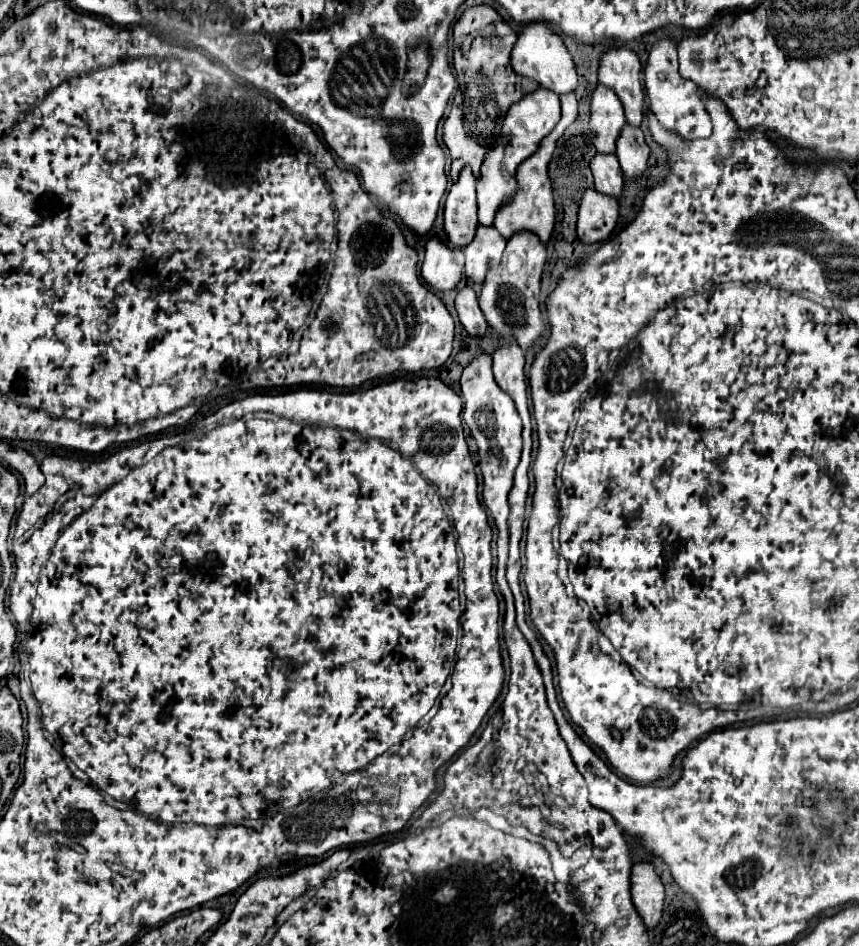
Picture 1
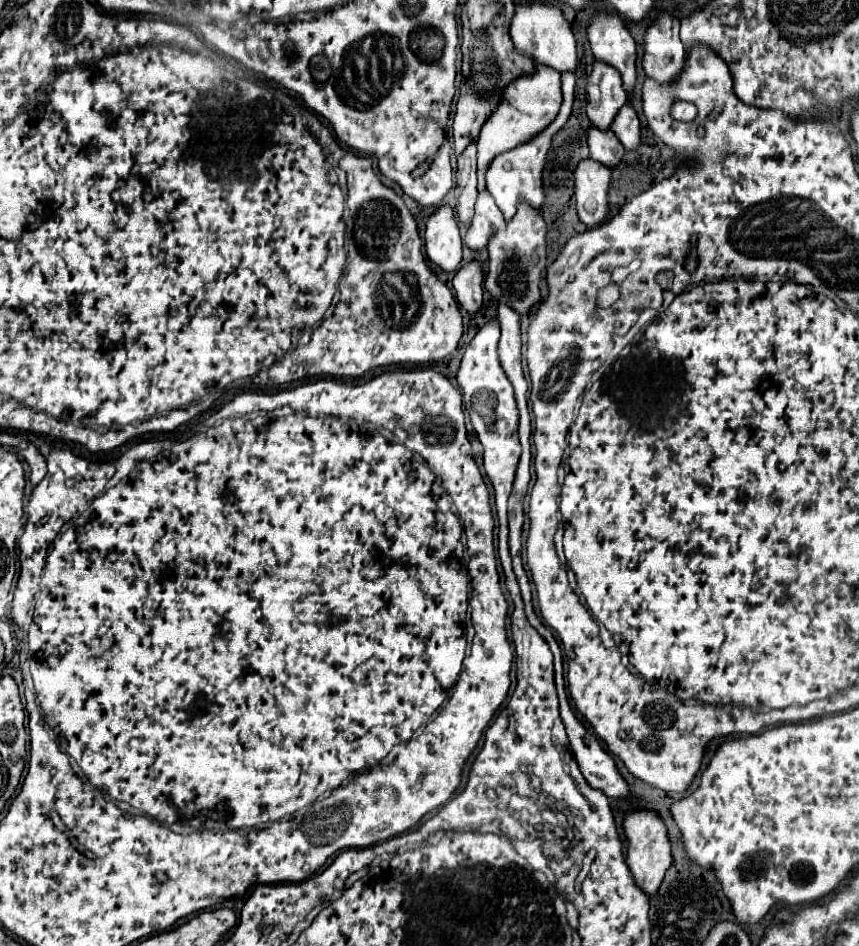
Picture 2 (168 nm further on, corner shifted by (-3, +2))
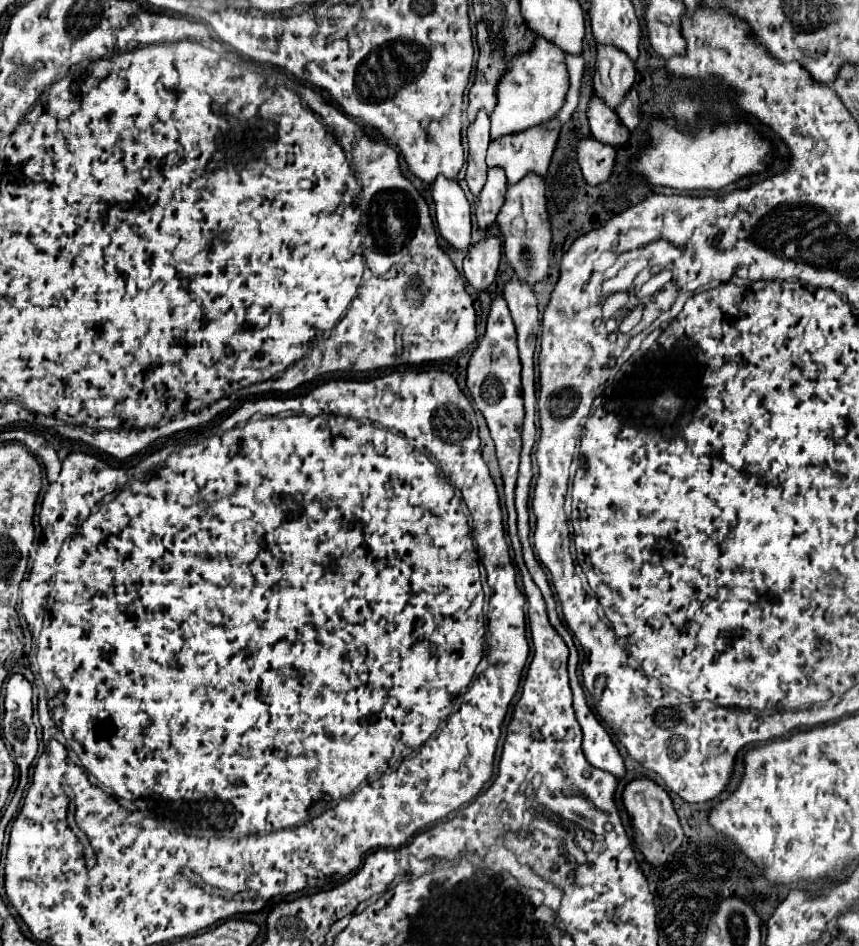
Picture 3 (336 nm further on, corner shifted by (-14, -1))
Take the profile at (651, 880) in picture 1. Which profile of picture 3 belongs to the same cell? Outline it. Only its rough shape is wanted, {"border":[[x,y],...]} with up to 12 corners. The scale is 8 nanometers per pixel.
{"border":[[637,777],[623,789],[635,845],[651,865],[683,841],[669,793]]}

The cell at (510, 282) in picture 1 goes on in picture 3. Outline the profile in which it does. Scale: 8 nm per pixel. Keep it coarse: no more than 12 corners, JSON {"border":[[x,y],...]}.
{"border":[[537,173],[507,187],[497,215],[515,275],[539,283],[551,225]]}

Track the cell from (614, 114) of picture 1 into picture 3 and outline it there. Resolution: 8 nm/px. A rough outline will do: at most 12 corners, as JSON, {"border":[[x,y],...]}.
{"border":[[597,45],[595,95],[615,109],[635,81],[635,63]]}

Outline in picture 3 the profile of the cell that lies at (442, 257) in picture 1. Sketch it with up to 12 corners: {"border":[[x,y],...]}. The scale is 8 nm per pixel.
{"border":[[457,179],[431,185],[439,233],[455,249],[471,245],[471,211]]}

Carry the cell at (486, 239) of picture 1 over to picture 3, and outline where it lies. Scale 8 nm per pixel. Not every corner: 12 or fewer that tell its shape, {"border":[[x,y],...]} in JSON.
{"border":[[487,171],[477,197],[479,227],[489,227],[507,193],[505,171]]}

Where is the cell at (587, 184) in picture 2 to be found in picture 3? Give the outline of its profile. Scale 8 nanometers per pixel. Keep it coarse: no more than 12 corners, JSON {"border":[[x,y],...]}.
{"border":[[579,139],[577,163],[589,185],[609,179],[615,149]]}

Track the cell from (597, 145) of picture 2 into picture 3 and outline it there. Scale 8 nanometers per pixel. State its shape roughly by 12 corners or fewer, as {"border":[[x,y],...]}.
{"border":[[589,99],[591,135],[619,147],[629,139],[617,113]]}

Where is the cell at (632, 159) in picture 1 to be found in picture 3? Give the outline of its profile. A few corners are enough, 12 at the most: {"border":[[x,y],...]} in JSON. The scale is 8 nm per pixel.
{"border":[[631,89],[615,113],[633,131],[639,125],[639,97]]}

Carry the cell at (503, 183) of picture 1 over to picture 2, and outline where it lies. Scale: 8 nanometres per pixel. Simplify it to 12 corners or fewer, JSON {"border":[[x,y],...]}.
{"border":[[536,66],[504,88],[478,140],[478,192],[498,154],[560,112],[560,74]]}

